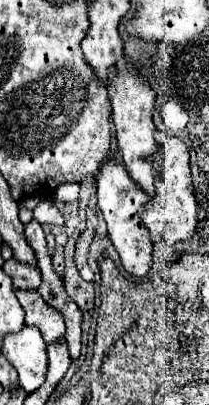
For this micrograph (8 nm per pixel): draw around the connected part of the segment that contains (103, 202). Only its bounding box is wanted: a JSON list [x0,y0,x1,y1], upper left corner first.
[96,156,152,276]

